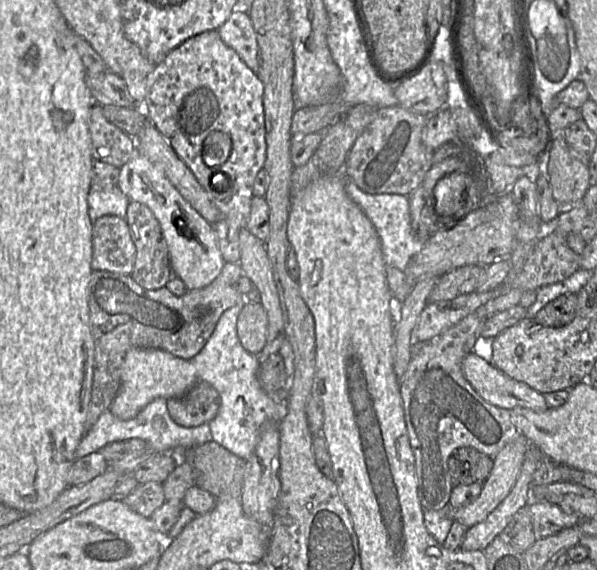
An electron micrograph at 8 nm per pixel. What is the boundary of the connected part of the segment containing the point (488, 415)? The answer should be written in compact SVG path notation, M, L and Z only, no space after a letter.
M475 312L473 314L468 315L467 317L462 319L459 323L449 328L439 336L427 342L413 342L411 345L411 360L409 362L407 370L403 374L402 378L400 379L400 392L401 392L404 417L405 417L406 427L408 431L409 441L415 457L418 497L423 510L438 511L446 508L447 506L450 506L449 501L450 501L450 496L452 493L453 486L448 472L448 459L456 449L461 447L472 447L492 458L495 458L496 455L510 441L512 441L515 437L517 437L520 434L519 430L515 427L515 425L511 421L510 410L497 407L484 400L473 388L473 386L469 383L469 381L465 378L462 370L463 360L468 354L470 354L473 351L475 342L480 337L482 327L487 319L488 318L480 317Z

